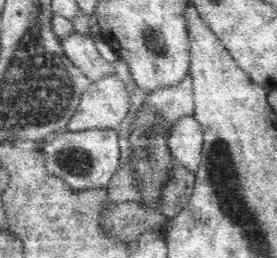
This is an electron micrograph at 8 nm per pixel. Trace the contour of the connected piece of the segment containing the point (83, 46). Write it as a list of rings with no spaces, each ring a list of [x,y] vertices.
[[[75,32],[59,36],[59,39],[67,58],[89,81],[95,82],[107,75],[116,74],[115,67],[105,61],[90,36]]]

